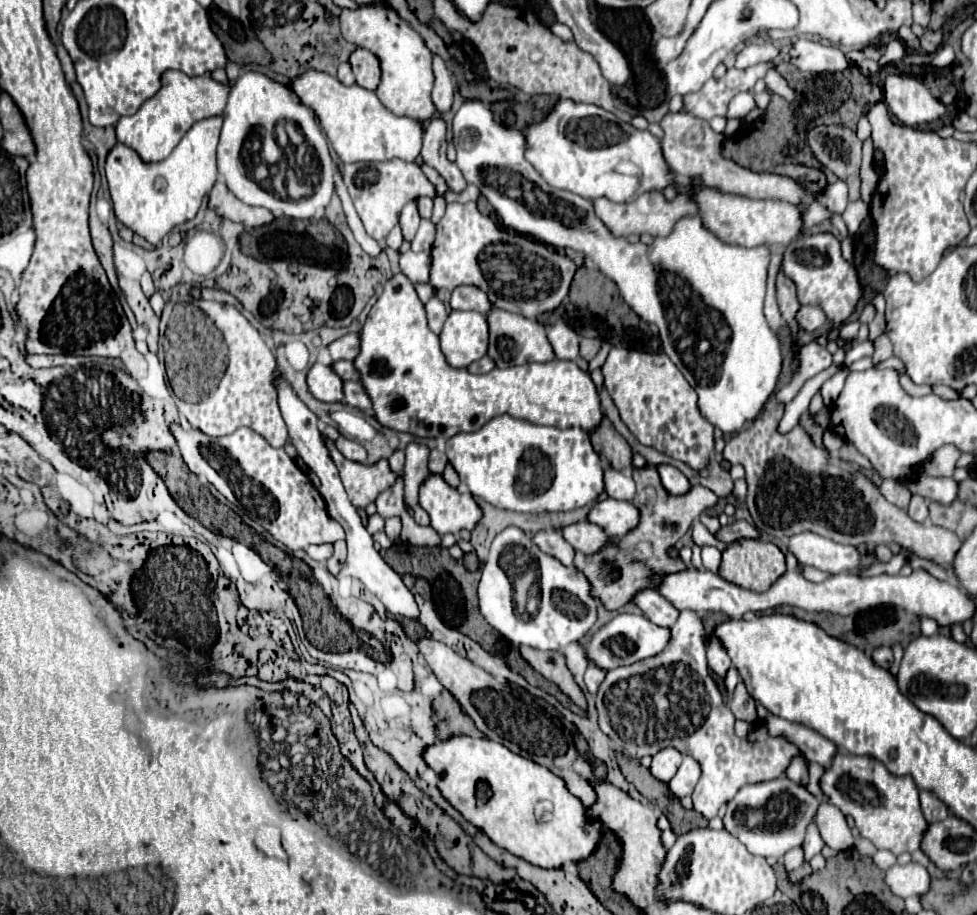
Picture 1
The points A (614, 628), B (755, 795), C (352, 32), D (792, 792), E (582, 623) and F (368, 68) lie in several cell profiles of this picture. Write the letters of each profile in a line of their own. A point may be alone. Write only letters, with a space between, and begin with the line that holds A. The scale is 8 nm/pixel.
A
B D
C
E
F

